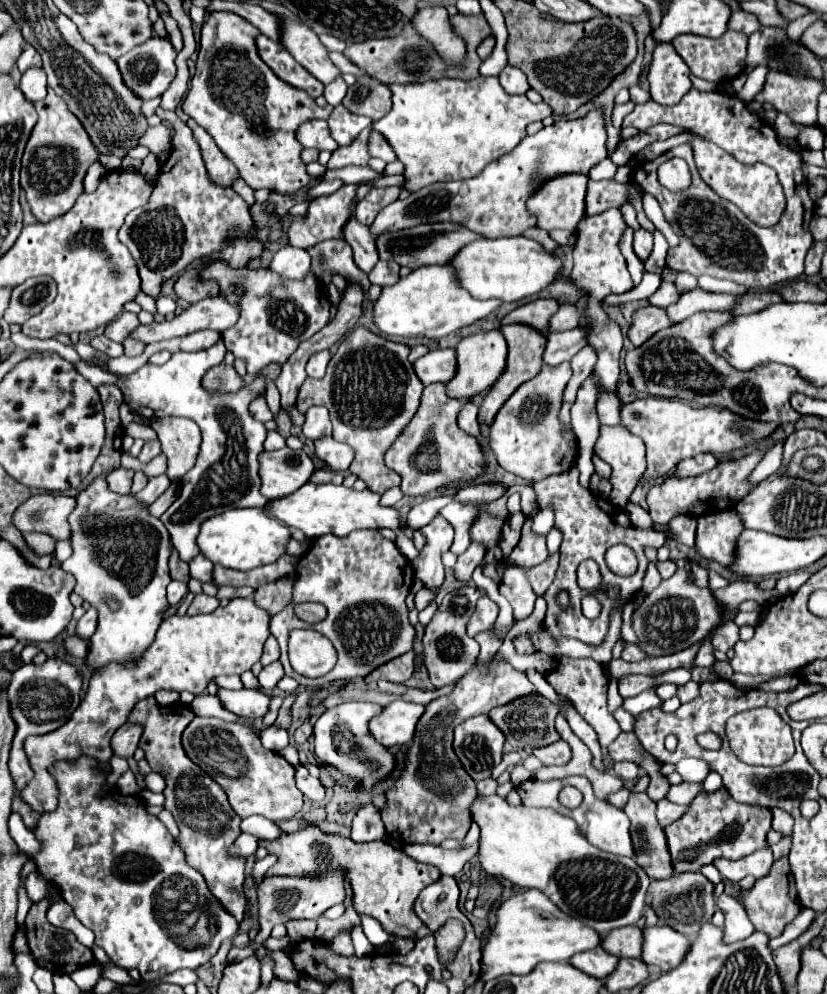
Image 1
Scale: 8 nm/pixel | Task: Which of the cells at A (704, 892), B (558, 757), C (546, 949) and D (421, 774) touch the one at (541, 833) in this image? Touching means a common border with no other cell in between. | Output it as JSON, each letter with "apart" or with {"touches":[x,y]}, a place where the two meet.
{"A":{"touches":[647,890]},"B":"apart","C":{"touches":[563,911]},"D":{"touches":[470,811]}}

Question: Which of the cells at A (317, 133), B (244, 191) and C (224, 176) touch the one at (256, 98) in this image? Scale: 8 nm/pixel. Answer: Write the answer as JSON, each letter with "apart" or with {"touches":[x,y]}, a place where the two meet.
{"A":{"touches":[304,123]},"B":{"touches":[246,183]},"C":{"touches":[217,145]}}

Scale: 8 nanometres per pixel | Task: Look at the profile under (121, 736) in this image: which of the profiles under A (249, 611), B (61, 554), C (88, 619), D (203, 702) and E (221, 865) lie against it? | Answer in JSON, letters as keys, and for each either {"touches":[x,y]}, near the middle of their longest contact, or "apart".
{"A":{"touches":[112,735]},"B":"apart","C":"apart","D":"apart","E":{"touches":[142,729]}}

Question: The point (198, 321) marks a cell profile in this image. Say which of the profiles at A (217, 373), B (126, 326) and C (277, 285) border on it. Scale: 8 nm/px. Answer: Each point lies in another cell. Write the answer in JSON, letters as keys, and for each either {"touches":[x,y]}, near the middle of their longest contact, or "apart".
{"A":"apart","B":{"touches":[133,330]},"C":{"touches":[238,316]}}

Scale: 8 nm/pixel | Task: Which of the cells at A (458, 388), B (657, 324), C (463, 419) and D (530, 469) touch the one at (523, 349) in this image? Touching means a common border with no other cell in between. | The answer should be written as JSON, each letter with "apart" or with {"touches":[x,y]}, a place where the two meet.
{"A":{"touches":[506,358]},"B":"apart","C":{"touches":[477,416]},"D":{"touches":[512,393]}}

